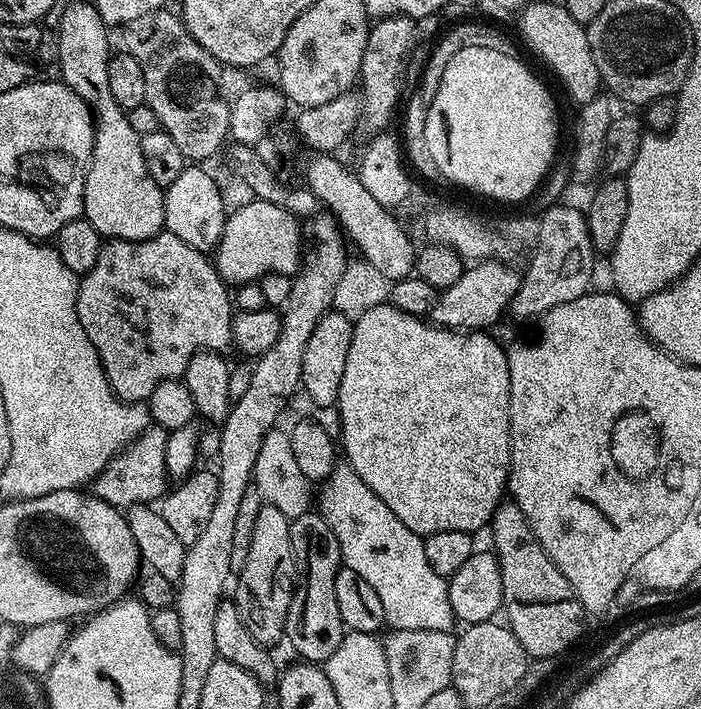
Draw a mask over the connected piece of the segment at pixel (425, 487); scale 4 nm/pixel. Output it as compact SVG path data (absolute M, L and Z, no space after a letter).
M391 302L374 306L357 316L352 326L352 341L346 354L346 374L340 387L340 436L342 452L346 462L398 514L398 518L410 530L414 530L423 538L438 530L462 530L473 534L479 533L479 528L487 529L494 513L500 507L506 496L508 487L508 467L512 461L512 443L510 442L510 370L508 369L508 354L505 345L500 345L494 337L488 336L484 330L453 330L442 328L419 316L411 316L398 310Z

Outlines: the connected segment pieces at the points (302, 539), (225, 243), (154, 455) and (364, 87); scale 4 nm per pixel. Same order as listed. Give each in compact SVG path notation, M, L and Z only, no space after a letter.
M309 510L291 521L290 538L292 551L296 553L298 579L288 607L284 634L301 661L323 662L338 650L346 635L342 614L338 614L338 594L334 594L334 582L342 567L338 538L334 538L334 530L330 530L316 510Z
M249 199L249 204L227 213L220 243L214 249L214 263L229 285L258 282L272 272L295 277L302 263L302 224L291 212L269 200Z
M155 426L145 428L140 437L123 448L96 475L96 479L91 481L90 488L97 499L121 510L127 510L133 504L151 505L159 501L170 488L166 466L166 450L170 447L168 436L169 433L165 429Z
M386 16L377 19L369 27L366 54L362 54L358 81L358 88L362 93L360 118L363 127L369 128L369 133L379 133L387 129L384 127L391 122L392 115L396 112L396 103L400 100L400 86L402 87L405 79L405 61L417 40L417 21L408 16Z

